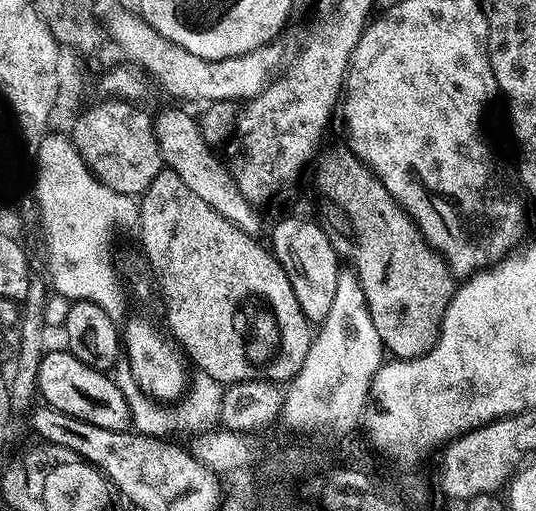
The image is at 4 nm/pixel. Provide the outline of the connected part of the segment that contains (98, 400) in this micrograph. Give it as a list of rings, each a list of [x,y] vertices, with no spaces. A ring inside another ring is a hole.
[[[66,349],[48,350],[40,362],[37,384],[42,402],[66,415],[89,421],[101,429],[127,431],[131,423],[131,410],[127,408],[127,395],[106,374],[85,365]]]

